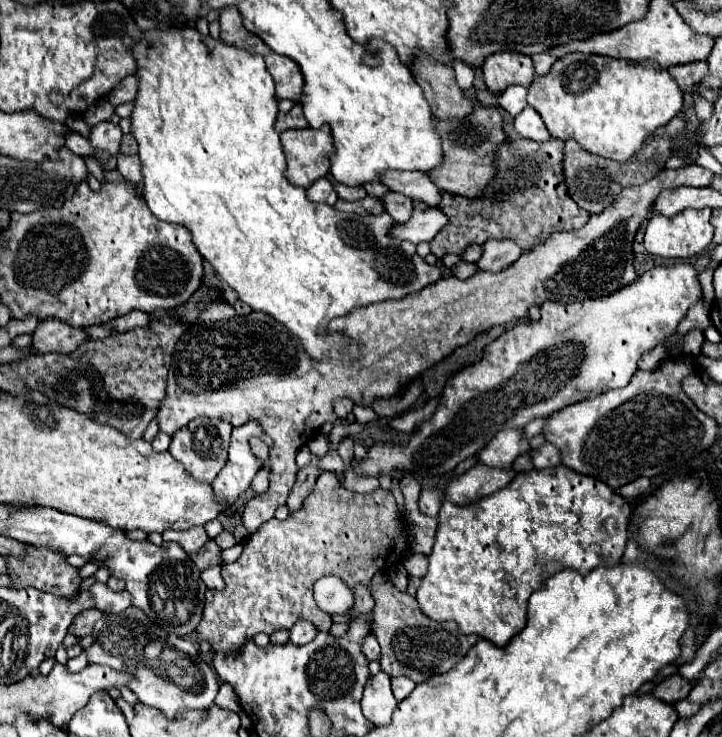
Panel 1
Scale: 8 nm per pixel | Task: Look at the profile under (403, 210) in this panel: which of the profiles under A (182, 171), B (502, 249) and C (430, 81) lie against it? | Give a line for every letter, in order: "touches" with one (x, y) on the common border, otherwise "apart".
A: touches (389, 215)
B: apart
C: apart

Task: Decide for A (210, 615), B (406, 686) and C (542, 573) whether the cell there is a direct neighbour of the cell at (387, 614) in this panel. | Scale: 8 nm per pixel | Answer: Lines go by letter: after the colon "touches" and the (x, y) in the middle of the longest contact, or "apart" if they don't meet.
A: touches (374, 575)
B: touches (405, 676)
C: touches (444, 620)

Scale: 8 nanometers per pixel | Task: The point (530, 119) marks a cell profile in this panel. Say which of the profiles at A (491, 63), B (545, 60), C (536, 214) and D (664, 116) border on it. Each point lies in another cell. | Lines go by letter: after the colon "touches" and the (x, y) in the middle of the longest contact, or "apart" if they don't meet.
A: apart
B: apart
C: touches (535, 140)
D: touches (542, 119)

